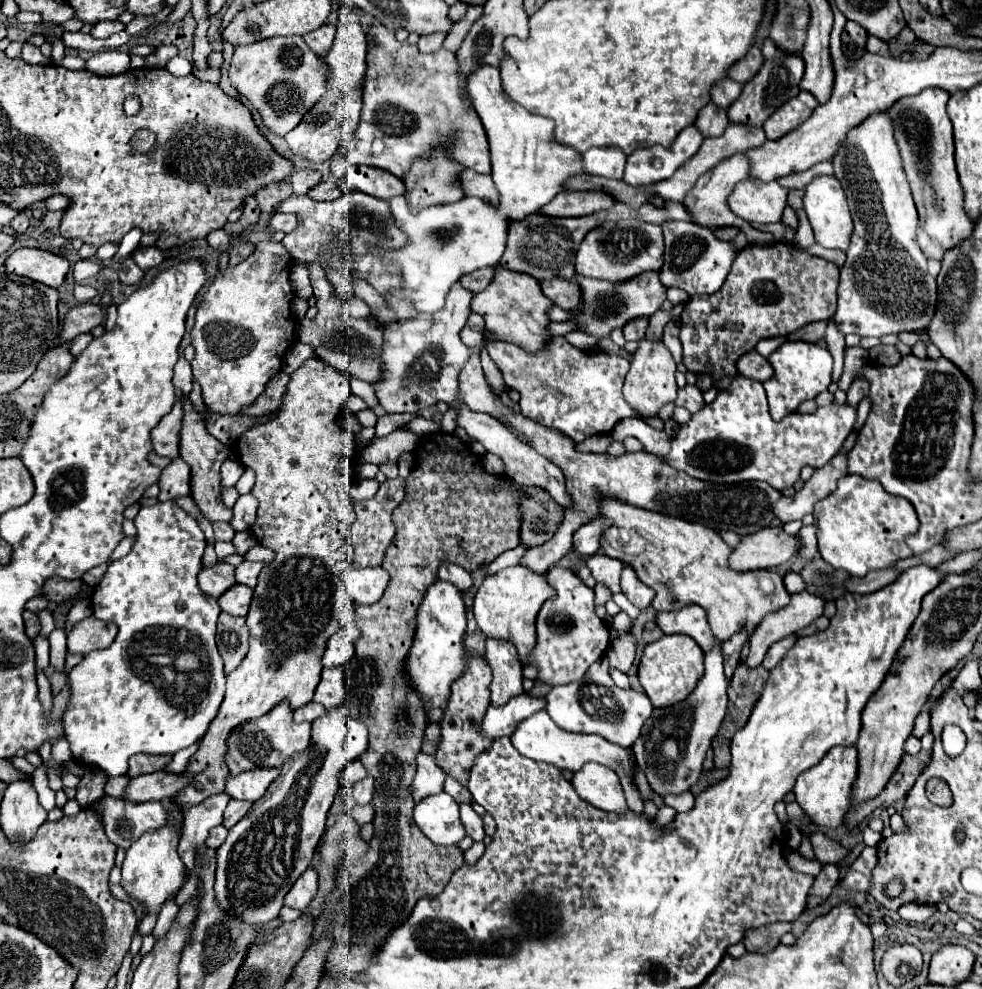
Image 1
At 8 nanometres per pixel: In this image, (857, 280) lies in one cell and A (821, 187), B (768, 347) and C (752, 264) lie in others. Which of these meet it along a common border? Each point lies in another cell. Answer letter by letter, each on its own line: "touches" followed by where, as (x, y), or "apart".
A: touches (848, 208)
B: apart
C: touches (836, 294)

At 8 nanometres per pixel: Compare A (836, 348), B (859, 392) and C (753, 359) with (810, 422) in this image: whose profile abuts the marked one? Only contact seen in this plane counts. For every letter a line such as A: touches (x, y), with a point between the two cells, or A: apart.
A: apart
B: touches (850, 405)
C: touches (750, 378)

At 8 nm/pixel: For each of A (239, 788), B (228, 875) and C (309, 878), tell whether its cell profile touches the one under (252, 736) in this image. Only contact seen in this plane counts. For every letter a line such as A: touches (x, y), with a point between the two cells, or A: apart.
A: touches (254, 769)
B: touches (303, 750)
C: apart

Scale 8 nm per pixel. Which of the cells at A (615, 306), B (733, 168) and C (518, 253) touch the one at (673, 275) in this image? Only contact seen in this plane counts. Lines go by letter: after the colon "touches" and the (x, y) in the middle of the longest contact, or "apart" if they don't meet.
A: touches (660, 281)
B: touches (701, 225)
C: touches (674, 220)

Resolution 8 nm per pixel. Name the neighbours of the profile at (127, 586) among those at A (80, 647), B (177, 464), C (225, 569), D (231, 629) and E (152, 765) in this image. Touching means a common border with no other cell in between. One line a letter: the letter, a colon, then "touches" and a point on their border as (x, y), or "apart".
A: touches (112, 641)
B: touches (166, 500)
C: touches (202, 589)
D: touches (217, 646)
E: touches (138, 753)

